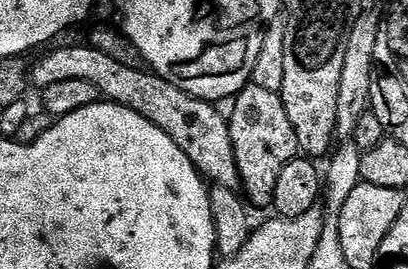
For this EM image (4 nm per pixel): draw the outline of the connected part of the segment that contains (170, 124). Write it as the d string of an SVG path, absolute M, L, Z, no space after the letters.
M92 45L58 47L48 52L43 59L32 63L28 79L38 89L56 85L59 81L89 81L100 89L103 100L132 109L140 113L140 117L152 121L152 125L164 129L164 133L168 133L168 137L172 137L172 141L184 149L188 161L194 163L194 168L203 179L224 189L243 190L240 169L236 167L236 149L232 149L230 120L216 111L211 100L192 97L184 93L184 89L176 89L172 81L164 81L164 77L155 75L149 69L128 69L128 65L120 65L120 61L108 57L108 53Z

